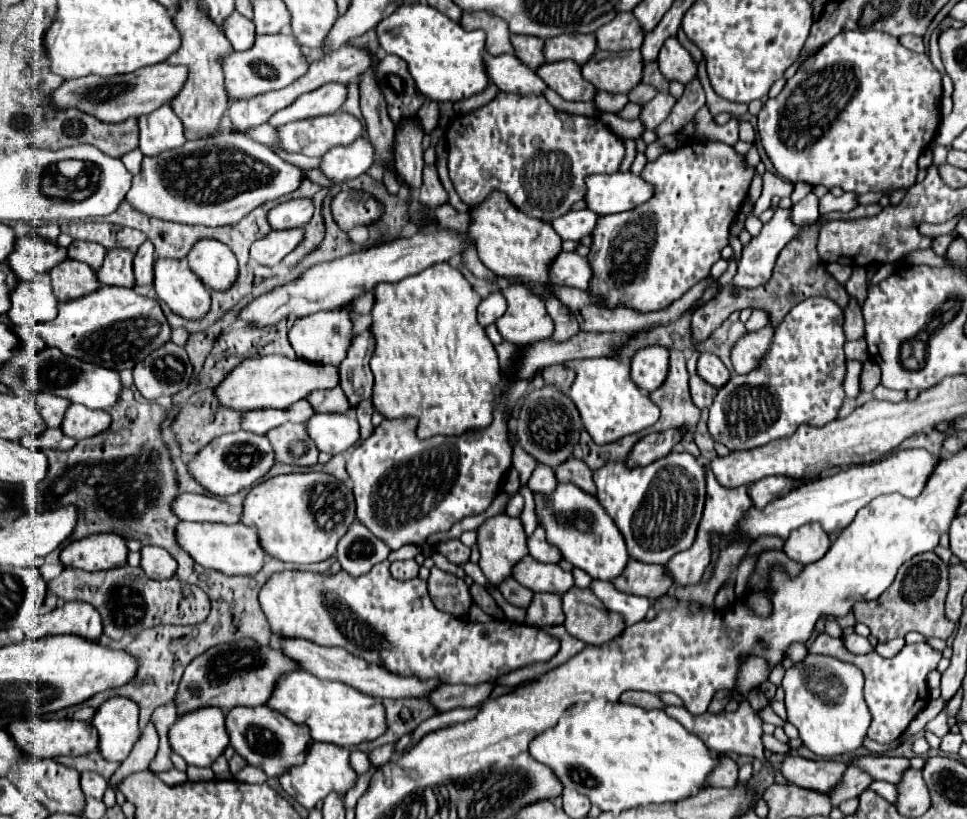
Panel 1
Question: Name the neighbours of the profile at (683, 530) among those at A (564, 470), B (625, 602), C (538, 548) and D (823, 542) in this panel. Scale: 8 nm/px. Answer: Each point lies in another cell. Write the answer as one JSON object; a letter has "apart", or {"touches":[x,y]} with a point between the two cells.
{"A":{"touches":[594,484]},"B":"apart","C":{"touches":[615,525]},"D":"apart"}

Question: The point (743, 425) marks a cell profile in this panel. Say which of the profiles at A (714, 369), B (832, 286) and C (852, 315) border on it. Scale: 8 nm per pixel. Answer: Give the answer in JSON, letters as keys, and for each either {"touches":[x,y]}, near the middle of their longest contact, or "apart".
{"A":{"touches":[726,382]},"B":{"touches":[808,298]},"C":{"touches":[842,326]}}

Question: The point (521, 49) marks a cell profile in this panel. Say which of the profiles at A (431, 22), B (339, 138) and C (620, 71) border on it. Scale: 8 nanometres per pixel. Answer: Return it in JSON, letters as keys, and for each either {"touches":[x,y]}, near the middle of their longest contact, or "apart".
{"A":"apart","B":"apart","C":"apart"}

